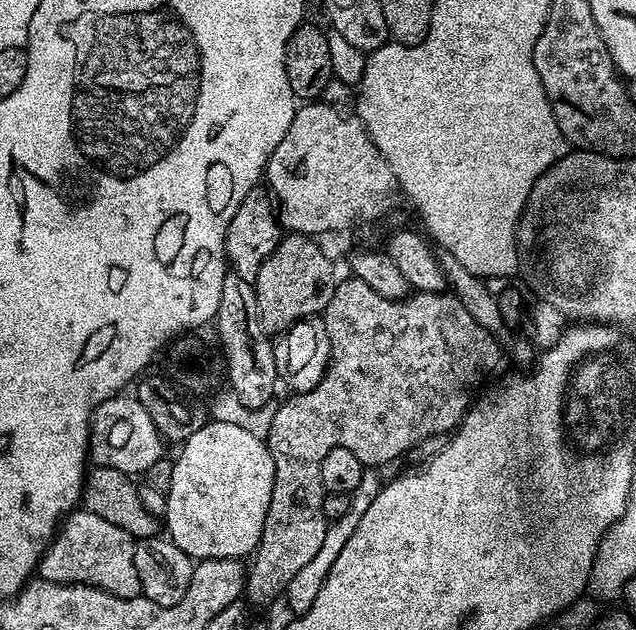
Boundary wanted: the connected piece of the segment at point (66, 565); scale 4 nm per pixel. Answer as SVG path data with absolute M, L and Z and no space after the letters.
M74 510L66 515L57 535L41 555L40 579L56 584L86 584L130 600L141 595L139 574L135 574L134 543L134 537L119 530L119 526L111 526L111 522L90 512Z

